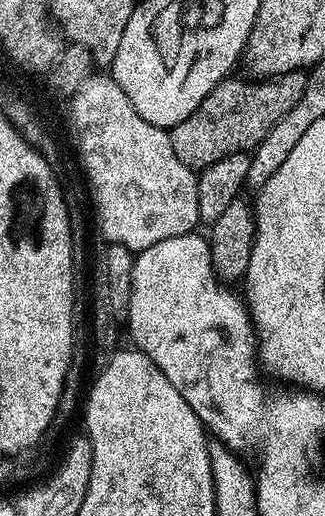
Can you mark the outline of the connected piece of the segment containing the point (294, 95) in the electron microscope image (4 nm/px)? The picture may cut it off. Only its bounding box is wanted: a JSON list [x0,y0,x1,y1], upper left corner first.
[170,69,308,171]

